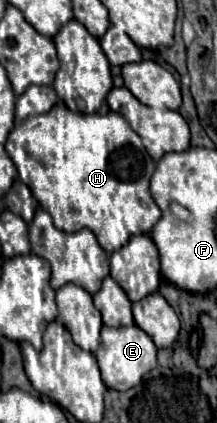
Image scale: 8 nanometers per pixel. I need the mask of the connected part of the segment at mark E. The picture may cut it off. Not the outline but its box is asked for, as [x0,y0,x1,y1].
[96,325,158,391]

